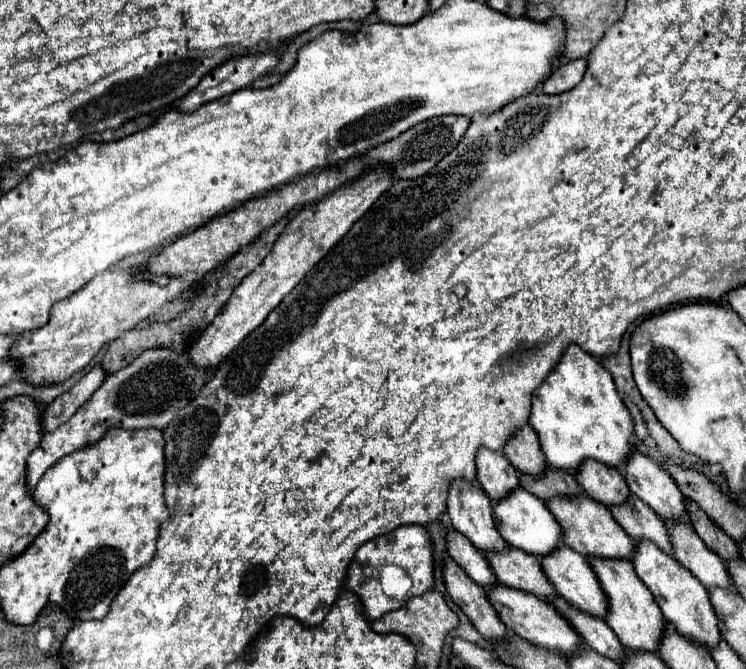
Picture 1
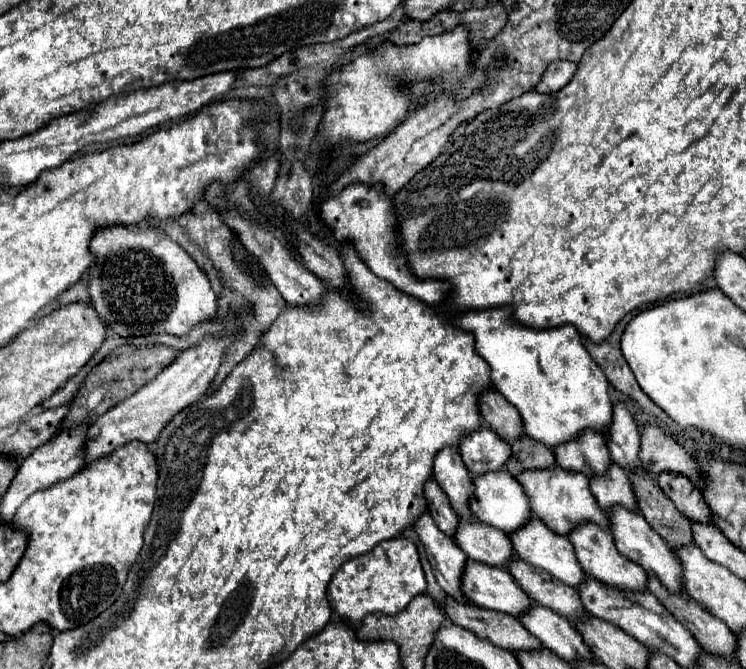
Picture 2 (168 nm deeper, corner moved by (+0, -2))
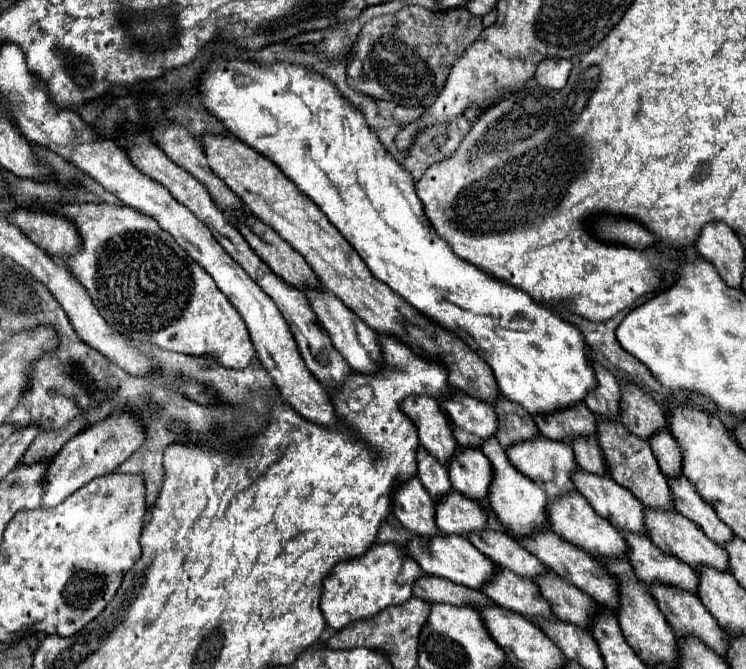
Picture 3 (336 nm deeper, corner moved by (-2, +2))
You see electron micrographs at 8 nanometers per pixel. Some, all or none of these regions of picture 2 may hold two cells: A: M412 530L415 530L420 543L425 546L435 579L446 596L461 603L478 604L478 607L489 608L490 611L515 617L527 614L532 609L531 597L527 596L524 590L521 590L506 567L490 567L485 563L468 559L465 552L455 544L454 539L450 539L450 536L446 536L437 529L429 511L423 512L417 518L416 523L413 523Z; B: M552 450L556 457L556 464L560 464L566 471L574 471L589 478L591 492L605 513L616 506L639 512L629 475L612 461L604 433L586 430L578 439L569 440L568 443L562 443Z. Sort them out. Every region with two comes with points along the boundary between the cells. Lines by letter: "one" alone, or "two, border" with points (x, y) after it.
A: two, border (467, 558), (459, 580), (460, 592), (468, 601)
B: two, border (613, 462), (602, 474), (589, 478)

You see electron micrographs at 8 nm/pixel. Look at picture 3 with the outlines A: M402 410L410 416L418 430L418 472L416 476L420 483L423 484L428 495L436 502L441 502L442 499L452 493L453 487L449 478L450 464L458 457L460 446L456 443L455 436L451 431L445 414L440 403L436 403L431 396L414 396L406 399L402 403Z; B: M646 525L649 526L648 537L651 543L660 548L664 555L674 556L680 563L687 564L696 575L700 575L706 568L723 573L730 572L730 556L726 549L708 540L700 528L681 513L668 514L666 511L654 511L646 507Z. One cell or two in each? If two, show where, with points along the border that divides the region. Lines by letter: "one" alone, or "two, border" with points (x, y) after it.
A: two, border (419, 445), (424, 447), (447, 468)
B: one

